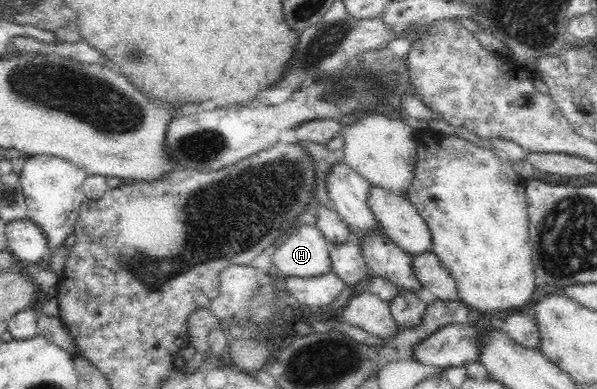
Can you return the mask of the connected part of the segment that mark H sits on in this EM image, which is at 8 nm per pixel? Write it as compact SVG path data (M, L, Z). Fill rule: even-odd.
M303 223L272 256L272 263L283 275L313 277L331 269L329 242L315 224Z

